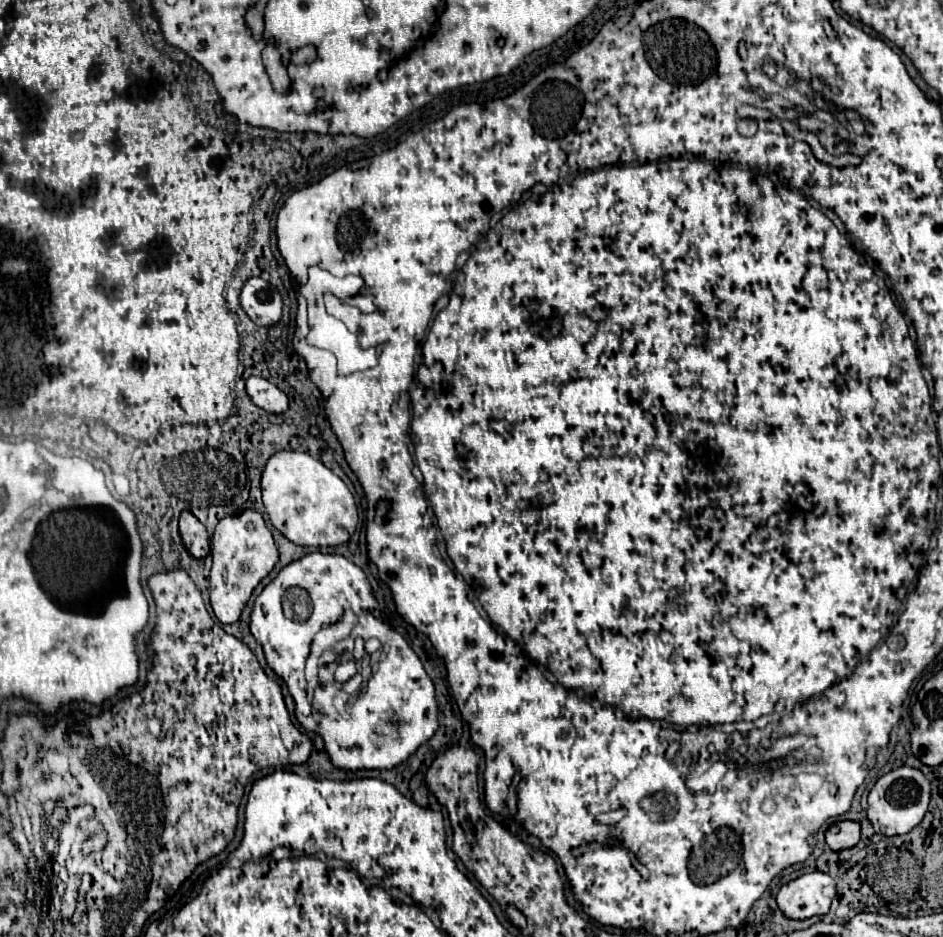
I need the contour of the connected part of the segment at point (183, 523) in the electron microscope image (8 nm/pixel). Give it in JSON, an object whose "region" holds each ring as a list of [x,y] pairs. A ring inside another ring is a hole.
{"region":[[[189,510],[181,512],[179,532],[181,532],[183,544],[191,556],[205,558],[209,554],[209,534],[203,528],[203,524]]]}

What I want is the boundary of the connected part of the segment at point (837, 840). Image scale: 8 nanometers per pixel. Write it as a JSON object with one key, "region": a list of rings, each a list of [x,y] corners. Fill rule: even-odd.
{"region":[[[851,820],[835,822],[835,824],[829,826],[825,836],[827,836],[829,848],[839,852],[839,850],[845,850],[845,848],[853,848],[859,842],[861,826],[859,826],[859,822],[851,822]]]}

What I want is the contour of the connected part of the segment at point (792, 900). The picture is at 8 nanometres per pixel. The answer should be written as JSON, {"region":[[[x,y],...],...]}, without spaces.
{"region":[[[811,872],[781,886],[777,904],[787,918],[805,920],[811,916],[825,916],[835,894],[835,882],[831,876]]]}

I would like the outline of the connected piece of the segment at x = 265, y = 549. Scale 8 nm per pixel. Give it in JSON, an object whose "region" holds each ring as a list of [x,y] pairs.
{"region":[[[245,510],[237,516],[225,516],[213,534],[211,540],[211,608],[221,624],[233,624],[239,620],[247,600],[255,586],[273,570],[279,560],[279,552],[271,530],[267,528],[263,516],[257,510]]]}

